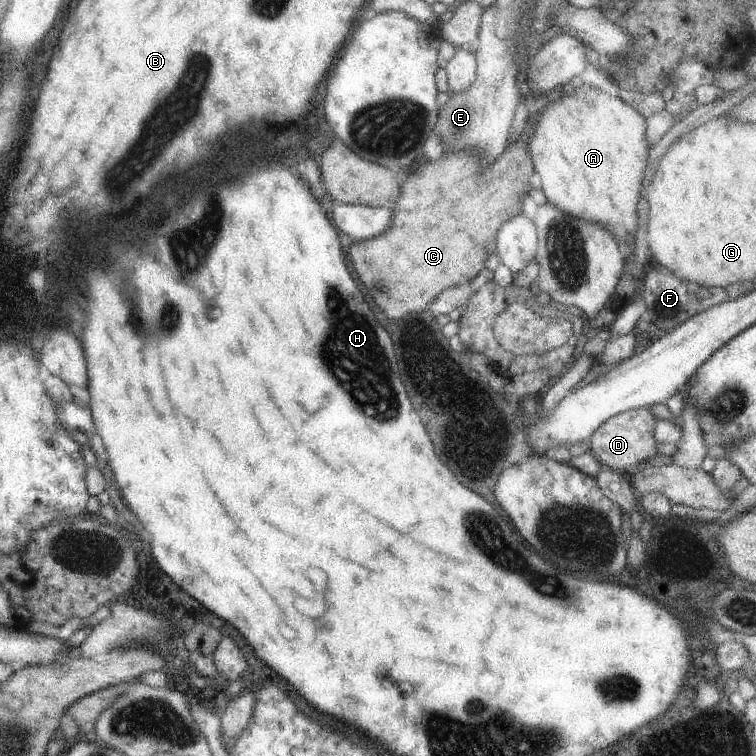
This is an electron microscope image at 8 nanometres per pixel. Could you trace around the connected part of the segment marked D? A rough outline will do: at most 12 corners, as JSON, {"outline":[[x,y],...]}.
{"outline":[[648,407],[610,416],[587,452],[620,472],[655,454]]}

